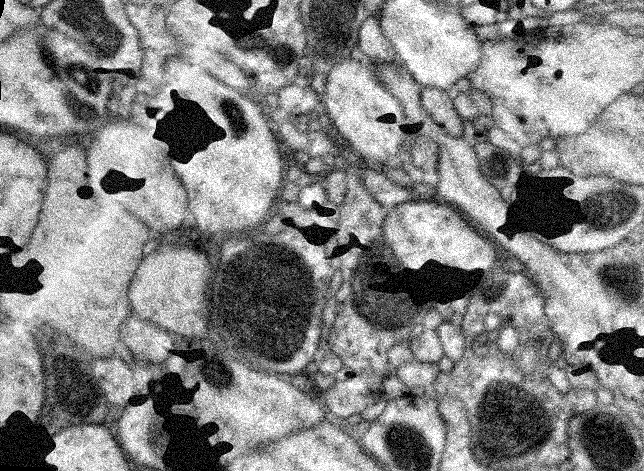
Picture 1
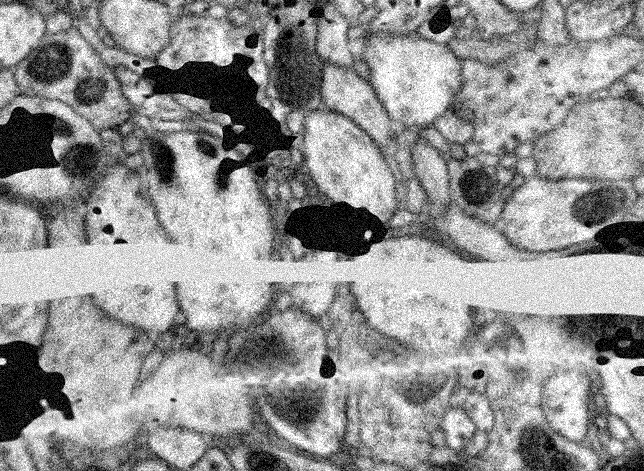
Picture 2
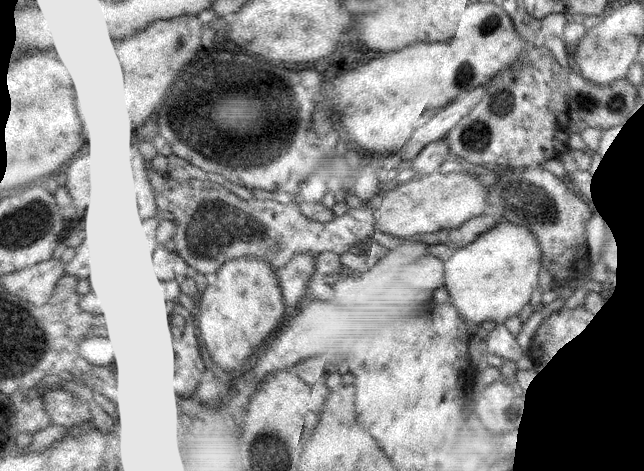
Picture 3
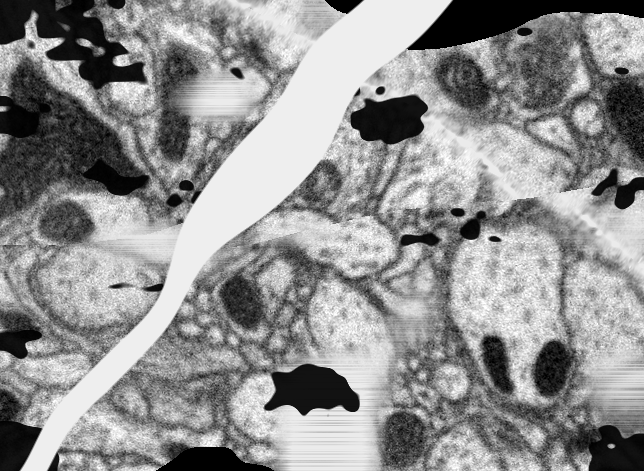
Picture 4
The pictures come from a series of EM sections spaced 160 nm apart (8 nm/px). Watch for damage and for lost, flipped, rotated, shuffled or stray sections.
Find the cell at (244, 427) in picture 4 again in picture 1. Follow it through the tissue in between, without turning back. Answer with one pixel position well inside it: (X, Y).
(431, 40)

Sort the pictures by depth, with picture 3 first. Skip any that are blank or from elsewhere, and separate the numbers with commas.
3, 1, 2, 4

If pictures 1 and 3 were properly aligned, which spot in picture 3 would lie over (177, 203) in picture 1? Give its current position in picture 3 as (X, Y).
(374, 44)

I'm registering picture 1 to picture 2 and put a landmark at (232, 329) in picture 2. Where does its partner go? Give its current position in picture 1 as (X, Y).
(240, 254)

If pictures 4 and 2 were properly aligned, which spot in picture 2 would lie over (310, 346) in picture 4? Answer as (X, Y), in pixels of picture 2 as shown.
(402, 164)

